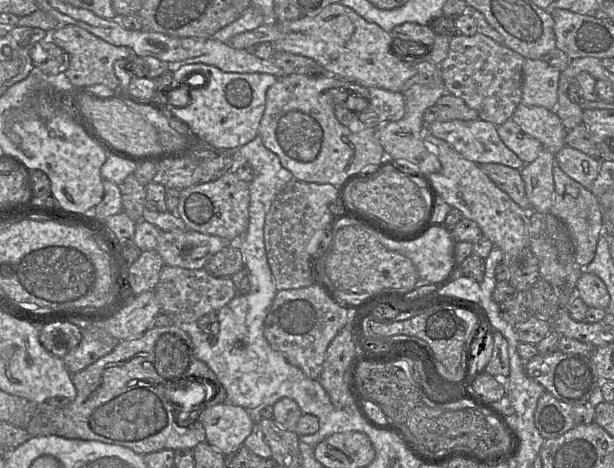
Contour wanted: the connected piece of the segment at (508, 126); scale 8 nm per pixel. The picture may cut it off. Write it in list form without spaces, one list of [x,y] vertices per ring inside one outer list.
[[[511,119],[498,126],[497,133],[502,142],[513,151],[524,164],[533,162],[544,149],[541,142],[524,133]]]

